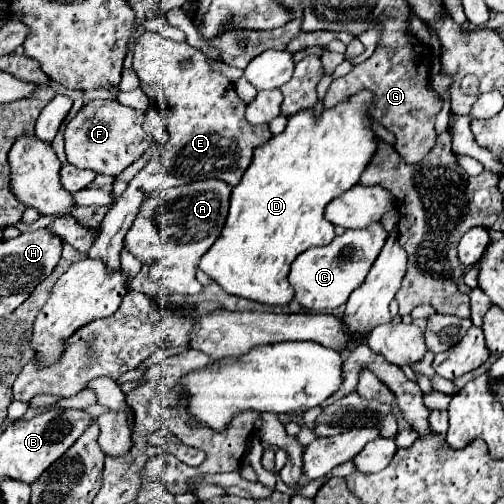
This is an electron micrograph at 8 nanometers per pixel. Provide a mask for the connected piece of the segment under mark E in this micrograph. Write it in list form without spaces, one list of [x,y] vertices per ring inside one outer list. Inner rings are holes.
[[[144,31],[134,43],[134,71],[144,83],[156,83],[162,89],[158,109],[168,121],[170,141],[162,145],[160,155],[150,157],[146,167],[128,183],[128,189],[110,205],[88,257],[100,259],[110,271],[120,269],[120,251],[124,237],[132,227],[136,211],[144,197],[156,189],[168,189],[200,179],[222,179],[236,187],[252,163],[254,149],[264,145],[272,135],[268,125],[256,127],[246,121],[246,105],[238,97],[234,85],[218,71],[214,71],[204,53],[192,49],[188,43],[174,43],[160,33]],[[190,59],[190,63],[182,63]]]

